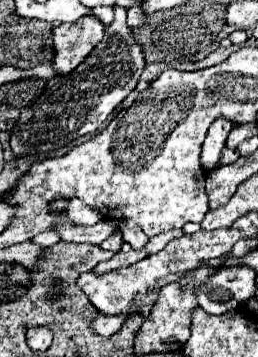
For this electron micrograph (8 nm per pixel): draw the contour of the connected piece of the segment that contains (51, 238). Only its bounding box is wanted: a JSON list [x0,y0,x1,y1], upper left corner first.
[33,229,59,247]

